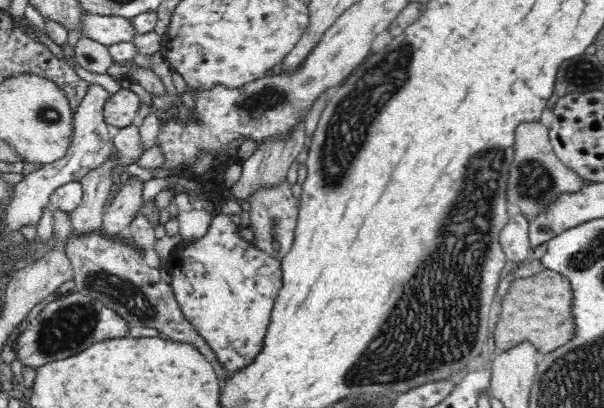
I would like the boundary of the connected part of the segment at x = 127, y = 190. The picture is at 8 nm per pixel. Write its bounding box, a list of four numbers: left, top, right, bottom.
[101,178,142,237]

